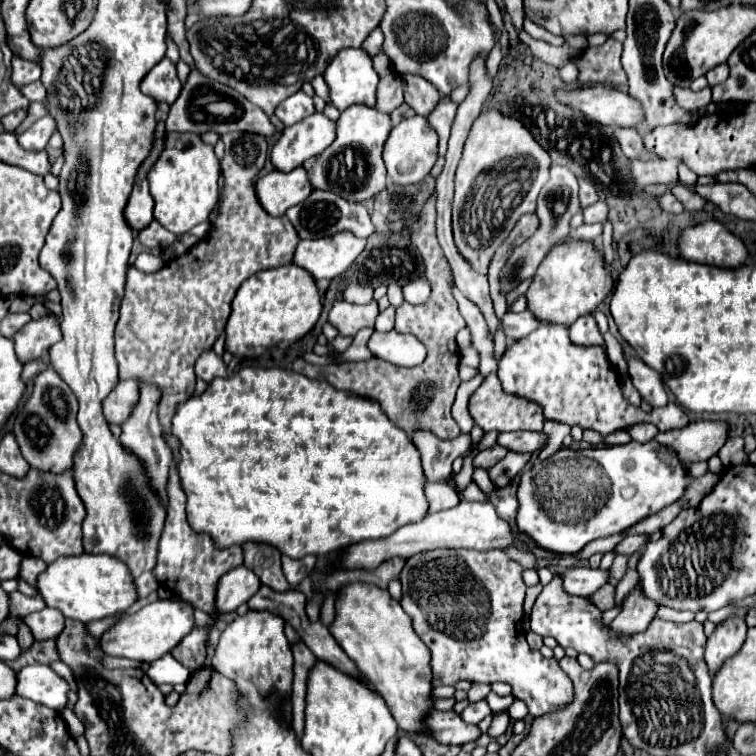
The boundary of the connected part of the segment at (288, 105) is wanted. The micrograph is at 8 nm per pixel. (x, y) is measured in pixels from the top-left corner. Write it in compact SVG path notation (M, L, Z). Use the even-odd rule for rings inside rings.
M303 90L295 92L293 96L289 96L287 100L283 100L277 110L275 110L275 116L285 124L285 126L291 126L299 120L303 120L305 116L311 116L315 112L315 104L313 104L313 98L309 98Z

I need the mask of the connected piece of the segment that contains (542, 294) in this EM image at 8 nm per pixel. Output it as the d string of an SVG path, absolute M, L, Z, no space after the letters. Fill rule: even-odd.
M567 240L549 250L525 296L529 310L539 320L571 326L579 316L591 314L607 298L613 286L613 276L609 274L597 246L587 240Z

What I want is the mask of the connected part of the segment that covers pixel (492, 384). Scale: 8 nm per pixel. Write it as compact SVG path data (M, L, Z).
M495 372L485 376L483 384L475 390L475 394L469 400L469 412L473 420L487 432L487 430L541 430L543 428L543 408L539 404L533 404L533 400L521 400L521 396L509 396L501 384Z

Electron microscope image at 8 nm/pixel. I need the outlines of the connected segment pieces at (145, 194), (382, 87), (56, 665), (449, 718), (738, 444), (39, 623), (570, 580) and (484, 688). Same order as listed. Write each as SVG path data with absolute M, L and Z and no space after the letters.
M151 154L139 168L137 176L135 176L135 184L133 184L133 192L129 196L127 208L125 208L125 220L133 230L143 230L151 224L153 220L153 198L149 194L149 184L147 184L147 172L149 166L153 164L157 156Z
M379 50L379 54L373 58L375 70L379 72L379 88L377 88L377 106L383 112L393 112L399 104L403 104L403 80L397 76L385 58L385 52Z
M62 661L51 663L51 668L59 674L68 684L69 687L77 693L77 683L74 678L72 670Z
M431 712L427 720L431 728L431 736L441 744L469 744L475 742L481 736L481 730L477 724L467 724L457 712Z
M729 436L723 448L717 452L723 466L735 466L735 464L747 464L749 458L743 452L743 438L741 436Z
M43 608L41 612L33 612L33 614L25 616L23 620L31 628L35 640L39 640L39 642L57 638L61 634L63 622L65 622L61 612L57 612L55 608Z
M567 568L563 574L565 590L577 596L589 596L601 586L609 584L609 570L603 568Z
M473 682L471 683L471 688L467 693L467 698L470 702L478 702L479 700L484 699L490 691L491 685Z

